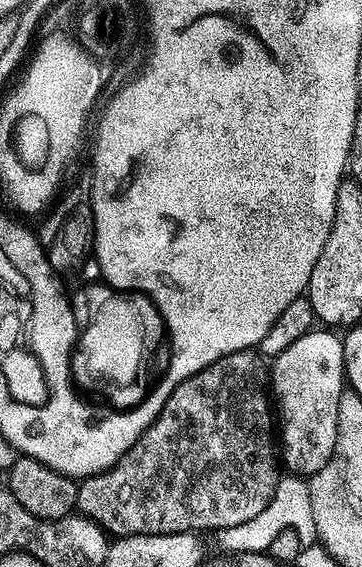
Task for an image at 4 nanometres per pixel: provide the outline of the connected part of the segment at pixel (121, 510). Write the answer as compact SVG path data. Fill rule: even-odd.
M254 349L236 351L232 355L224 355L216 359L216 363L208 363L204 371L196 371L184 383L168 395L158 417L150 425L143 428L140 439L136 439L133 447L119 459L110 469L97 473L91 477L84 477L78 481L78 508L77 512L86 517L89 521L97 523L107 534L119 537L135 537L136 535L176 535L177 533L205 534L205 529L218 529L224 531L228 527L236 527L240 523L248 523L268 507L268 503L274 494L274 488L280 480L279 462L276 460L276 445L270 442L270 413L272 417L272 401L268 396L268 369L263 358Z

